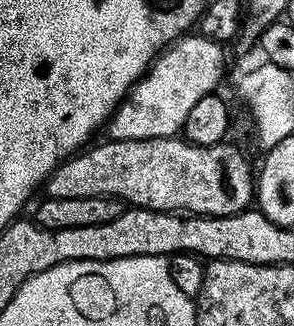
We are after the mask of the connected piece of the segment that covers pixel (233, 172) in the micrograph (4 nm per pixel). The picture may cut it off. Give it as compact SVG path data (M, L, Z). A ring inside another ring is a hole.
M179 137L106 142L64 159L45 180L46 198L114 197L131 207L193 215L236 215L252 206L257 183L250 161L235 147L199 147Z

